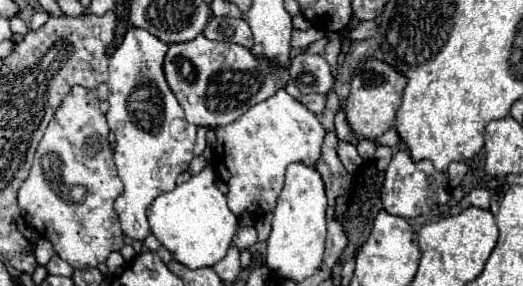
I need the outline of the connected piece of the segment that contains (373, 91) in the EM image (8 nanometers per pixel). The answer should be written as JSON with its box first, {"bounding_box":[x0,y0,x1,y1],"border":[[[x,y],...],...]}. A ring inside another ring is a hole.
{"bounding_box":[345,59,405,139],"border":[[[369,59],[351,79],[351,93],[345,101],[347,123],[363,139],[377,139],[395,123],[395,113],[401,105],[401,95],[405,89],[405,77],[387,63],[379,59]]]}

